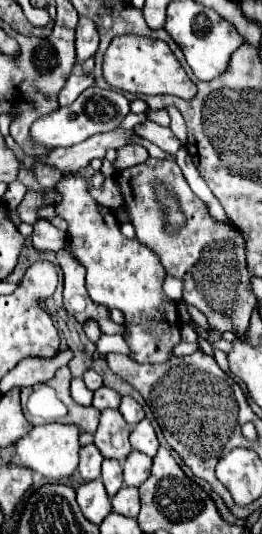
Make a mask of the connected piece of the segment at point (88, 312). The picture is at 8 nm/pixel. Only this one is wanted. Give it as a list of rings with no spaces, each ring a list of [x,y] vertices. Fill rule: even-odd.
[[[66,248],[58,250],[54,254],[56,254],[56,260],[64,272],[64,308],[82,324],[86,320],[94,320],[100,326],[102,334],[125,335],[126,328],[112,322],[110,310],[106,306],[90,300],[90,296],[86,292],[86,280],[84,280],[86,270],[74,258],[74,254]]]

